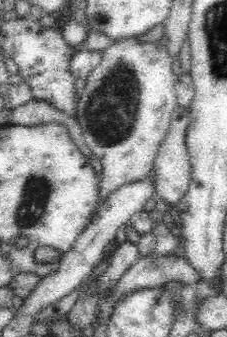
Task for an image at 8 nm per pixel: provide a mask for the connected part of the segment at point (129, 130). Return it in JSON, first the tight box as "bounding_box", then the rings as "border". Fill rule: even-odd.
{"bounding_box":[75,37,178,221],"border":[[[138,37],[115,40],[101,52],[101,61],[85,79],[84,89],[76,103],[75,120],[81,126],[84,142],[92,155],[101,163],[102,171],[97,174],[97,202],[90,221],[109,194],[126,183],[145,179],[154,168],[160,143],[168,134],[173,112],[178,107],[175,85],[178,80],[173,74],[173,58],[167,47],[157,42],[140,42]]]}

